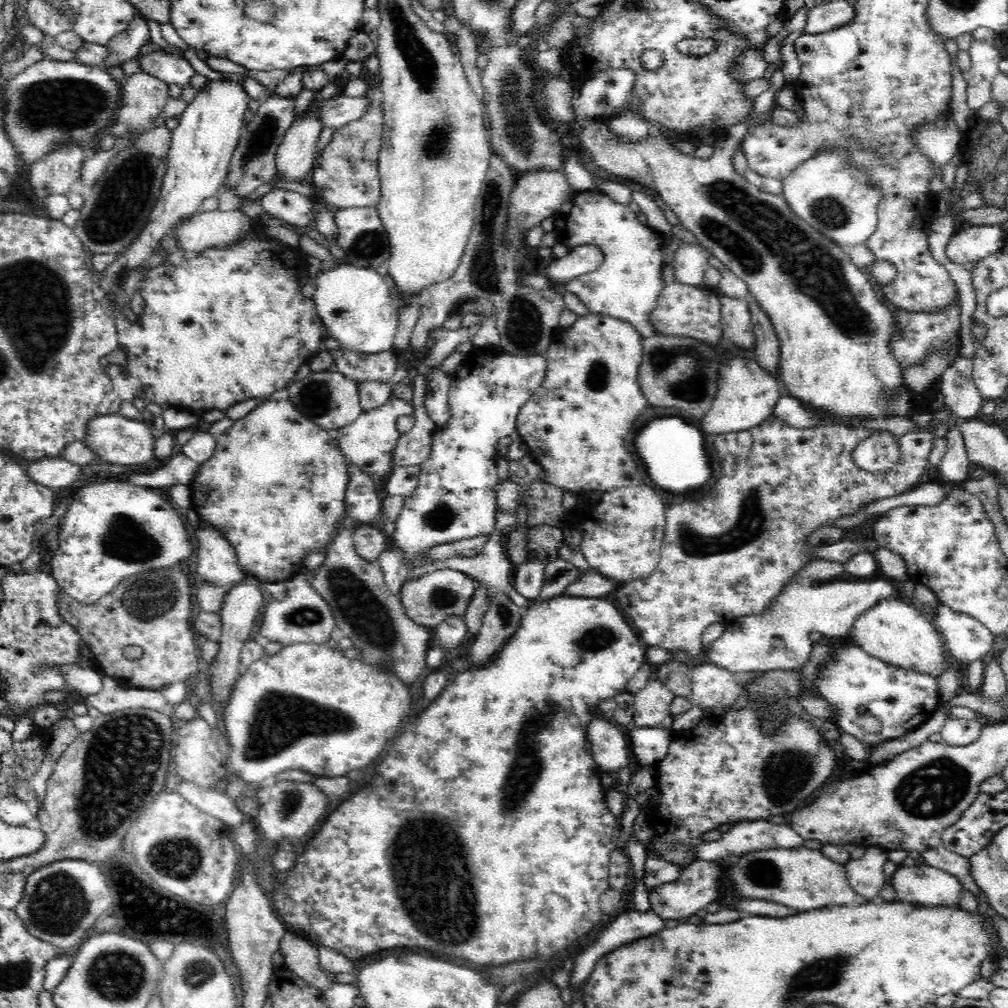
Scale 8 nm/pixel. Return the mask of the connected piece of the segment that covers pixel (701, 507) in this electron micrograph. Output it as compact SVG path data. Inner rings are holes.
M918 409L912 414L912 421L916 423L917 428L912 432L907 432L899 438L899 463L895 467L888 469L885 473L870 473L854 464L852 458L853 450L861 440L866 440L869 432L864 427L856 427L850 425L818 425L808 428L794 428L788 424L778 421L776 414L772 414L767 420L764 420L762 424L756 425L754 428L744 429L740 432L727 432L720 433L718 436L714 436L714 448L718 452L718 456L724 456L722 458L722 474L724 478L718 480L716 486L712 486L714 492L718 492L716 496L714 494L706 494L702 502L684 502L684 504L674 504L668 508L665 506L665 530L663 536L663 546L661 548L661 555L656 570L649 574L647 577L633 580L628 583L623 583L620 588L616 588L616 602L621 604L620 608L624 610L624 614L630 617L632 625L637 632L639 638L646 642L648 646L656 646L664 648L665 650L677 652L680 650L686 651L688 655L697 657L700 653L703 653L702 634L708 626L719 622L727 624L738 617L742 616L754 616L754 614L762 614L766 607L784 590L787 584L795 577L795 574L804 568L808 563L815 560L813 558L813 552L816 546L810 546L807 542L807 538L815 531L824 527L834 527L831 524L832 521L850 516L860 509L865 508L866 505L882 500L883 498L890 498L891 496L898 496L904 491L914 488L920 476L929 467L928 456L932 452L932 446L934 446L934 433L930 431L930 428L934 427L934 424L939 421L934 418L934 414L930 410Z

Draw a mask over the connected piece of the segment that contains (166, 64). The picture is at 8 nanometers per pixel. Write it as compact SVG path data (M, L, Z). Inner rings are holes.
M164 49L153 51L138 59L140 69L148 72L158 79L170 84L189 84L190 79L195 75L194 68L183 56L181 51L175 49Z

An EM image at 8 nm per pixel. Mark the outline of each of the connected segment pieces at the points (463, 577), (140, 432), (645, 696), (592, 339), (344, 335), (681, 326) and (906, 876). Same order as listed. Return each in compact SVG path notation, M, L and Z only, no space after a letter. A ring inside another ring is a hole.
M451 568L434 570L414 579L405 579L400 598L407 616L424 627L437 627L450 616L465 617L478 583L472 577Z
M118 414L100 416L89 421L88 432L84 436L84 444L96 452L101 462L112 464L142 464L154 457L154 434L152 425L137 418L130 420Z
M650 680L645 688L635 695L633 721L636 727L661 726L662 720L670 715L670 707L675 695L660 680Z
M589 312L586 316L579 316L578 320L572 326L568 328L559 328L559 330L552 336L552 340L548 346L547 351L544 354L547 360L547 372L544 378L544 382L540 388L537 388L536 392L530 397L528 402L524 403L524 406L520 409L517 417L517 430L527 444L529 454L540 466L542 467L544 476L543 480L552 484L552 486L558 486L563 491L574 492L579 495L589 491L600 491L605 493L613 488L629 487L639 485L644 482L640 478L640 472L638 472L638 466L632 458L632 454L624 446L624 438L628 434L634 421L640 414L644 414L644 410L648 408L648 401L640 390L638 384L639 366L642 356L642 341L643 336L633 327L633 324L612 318L606 315L597 315L593 312Z
M340 263L319 273L314 292L318 315L330 336L338 340L343 349L365 354L394 349L398 308L391 301L389 280L382 278L375 268Z
M671 285L664 287L652 309L651 325L656 334L668 336L688 336L705 342L716 348L720 342L724 343L723 328L721 327L721 303L717 295L710 293L704 286Z
M921 862L911 867L898 866L891 877L891 885L894 887L897 897L902 901L928 907L958 906L961 892L965 889L964 883L960 882L953 874Z

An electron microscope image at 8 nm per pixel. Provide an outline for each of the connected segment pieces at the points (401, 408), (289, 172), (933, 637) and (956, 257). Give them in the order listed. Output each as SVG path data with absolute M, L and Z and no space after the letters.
M392 394L383 405L363 411L358 420L335 430L334 435L348 462L361 468L370 476L388 478L386 472L392 472L392 452L401 436L397 426L400 416L414 416L414 405L412 400L402 400Z
M308 113L301 121L293 123L285 134L276 154L276 167L284 177L292 179L291 182L305 180L310 172L313 173L320 153L318 141L322 128L324 128L322 119L316 113Z
M898 593L865 610L856 620L848 637L870 657L894 667L938 677L948 668L947 656L944 656L945 643L938 630L932 622L926 620L916 606Z
M964 224L956 230L947 243L945 253L956 264L971 266L986 256L996 254L1004 248L1007 234L1002 224Z

